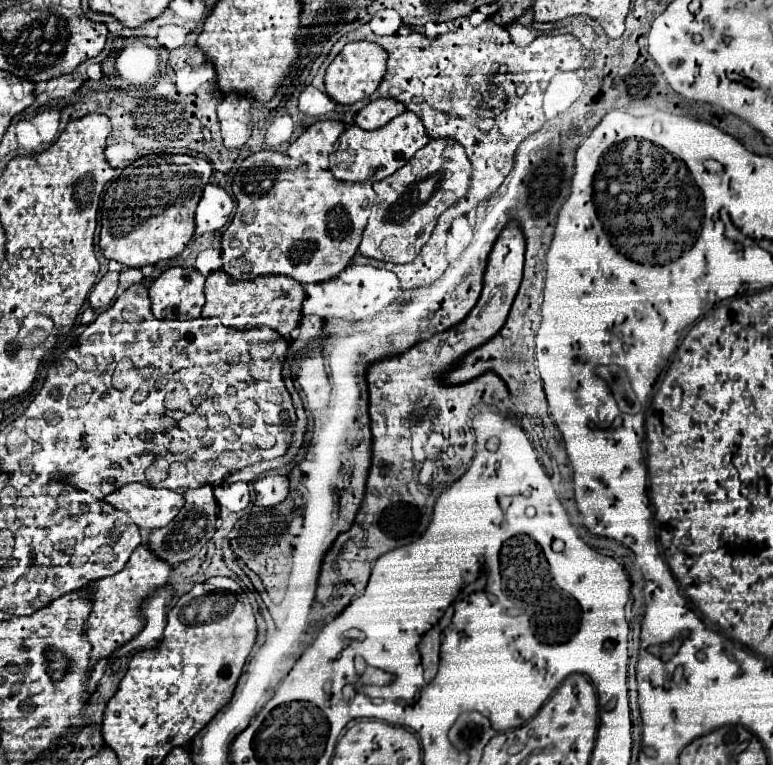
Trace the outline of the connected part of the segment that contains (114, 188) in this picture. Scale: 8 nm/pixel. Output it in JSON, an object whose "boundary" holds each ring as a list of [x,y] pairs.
{"boundary":[[[145,155],[123,169],[123,173],[107,185],[101,209],[99,247],[105,259],[115,259],[127,267],[145,267],[163,259],[177,257],[191,241],[195,231],[195,207],[203,187],[209,183],[213,167],[203,157],[191,155]]]}

